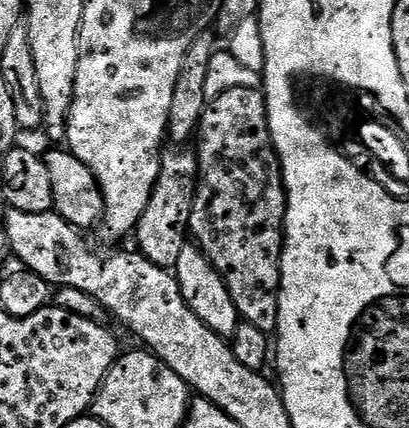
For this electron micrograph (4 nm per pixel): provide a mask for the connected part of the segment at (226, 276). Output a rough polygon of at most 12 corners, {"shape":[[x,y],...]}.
{"shape":[[263,89],[211,99],[191,237],[275,335],[288,201]]}

